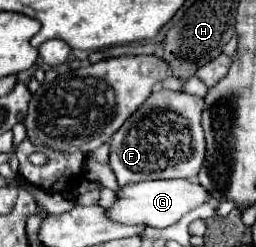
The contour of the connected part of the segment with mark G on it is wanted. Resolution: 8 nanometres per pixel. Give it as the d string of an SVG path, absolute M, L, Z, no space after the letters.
M166 179L166 181L142 181L128 183L120 187L116 193L116 201L106 215L122 225L150 225L150 227L170 227L176 223L186 211L206 203L210 195L204 191L200 183L192 183L188 179Z

